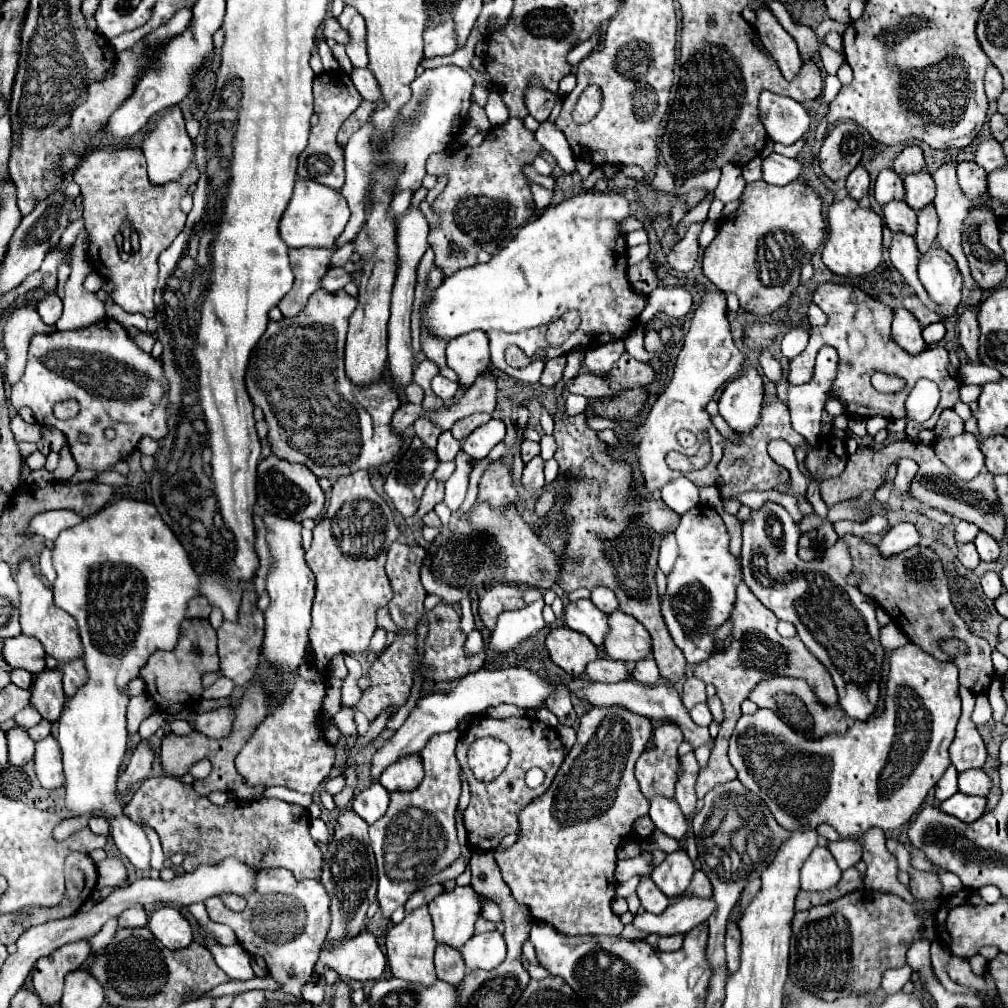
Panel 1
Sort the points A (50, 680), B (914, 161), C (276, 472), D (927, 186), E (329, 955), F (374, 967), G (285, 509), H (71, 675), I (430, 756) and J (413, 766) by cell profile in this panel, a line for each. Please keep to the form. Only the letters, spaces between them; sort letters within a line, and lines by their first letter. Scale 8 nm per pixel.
A
B
C G
D
E F
H
I
J

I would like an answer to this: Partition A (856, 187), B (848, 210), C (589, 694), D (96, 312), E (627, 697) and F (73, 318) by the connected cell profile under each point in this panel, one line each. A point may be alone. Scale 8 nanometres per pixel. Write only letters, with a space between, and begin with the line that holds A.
A
B
C E
D F

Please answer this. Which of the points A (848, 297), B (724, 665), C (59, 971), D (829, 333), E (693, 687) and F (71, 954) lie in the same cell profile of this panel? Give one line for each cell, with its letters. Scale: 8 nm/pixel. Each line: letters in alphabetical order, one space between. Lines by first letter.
A D
B
C F
E

